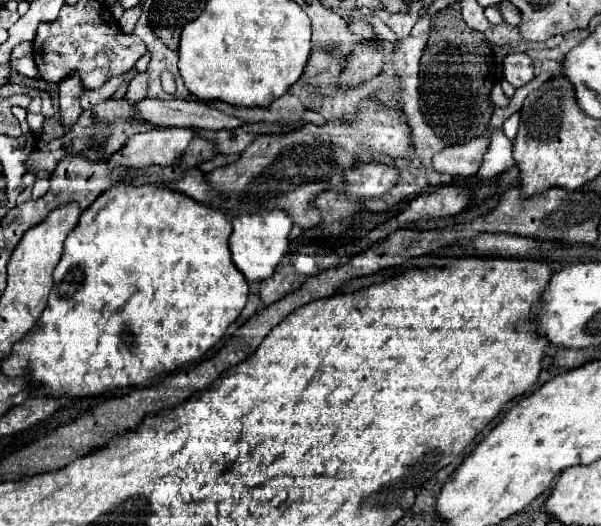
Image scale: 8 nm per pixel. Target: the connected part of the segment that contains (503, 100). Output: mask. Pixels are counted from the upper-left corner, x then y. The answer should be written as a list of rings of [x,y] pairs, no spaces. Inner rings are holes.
[[[497,82],[491,92],[491,101],[494,107],[505,107],[509,103],[509,99],[504,95],[501,84]]]

